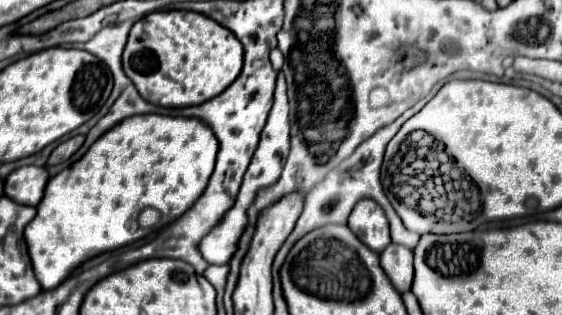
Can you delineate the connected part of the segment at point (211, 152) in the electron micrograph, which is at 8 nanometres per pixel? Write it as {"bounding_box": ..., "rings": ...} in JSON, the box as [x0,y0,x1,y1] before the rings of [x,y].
{"bounding_box":[24,115,218,291],"rings":[[[136,115],[118,123],[118,127],[106,131],[88,153],[52,177],[46,185],[44,199],[38,205],[38,215],[26,225],[24,239],[34,265],[34,275],[44,291],[56,289],[64,279],[70,277],[74,269],[86,261],[126,247],[154,233],[156,229],[138,227],[138,213],[144,207],[156,207],[162,213],[160,227],[176,221],[184,215],[204,193],[208,179],[214,171],[218,141],[210,129],[198,119],[166,117],[166,115]]]}

